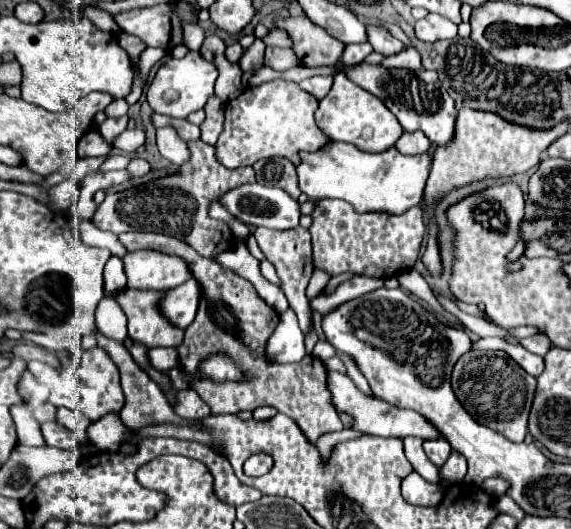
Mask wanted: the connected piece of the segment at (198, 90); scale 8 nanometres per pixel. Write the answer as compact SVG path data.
M187 53L183 59L167 59L155 79L151 81L147 89L147 101L155 113L163 113L169 117L181 117L185 119L189 113L201 109L209 95L213 95L213 85L217 79L217 67L209 61L205 61L199 53Z

